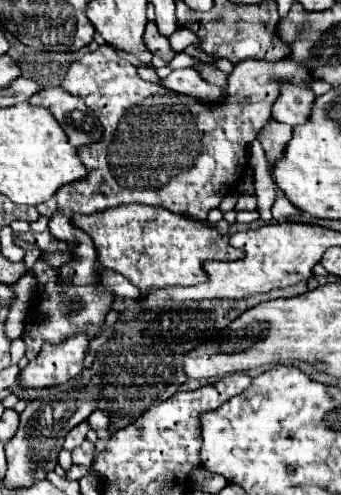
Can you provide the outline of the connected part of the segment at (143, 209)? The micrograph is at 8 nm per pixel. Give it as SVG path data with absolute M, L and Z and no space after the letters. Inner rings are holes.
M139 202L107 208L91 216L75 214L73 226L83 228L93 238L101 266L123 274L143 292L151 288L193 286L205 282L201 268L205 260L243 258L243 250L237 250L225 242L225 238L215 228L205 226L193 218L173 214L167 208L155 208Z

